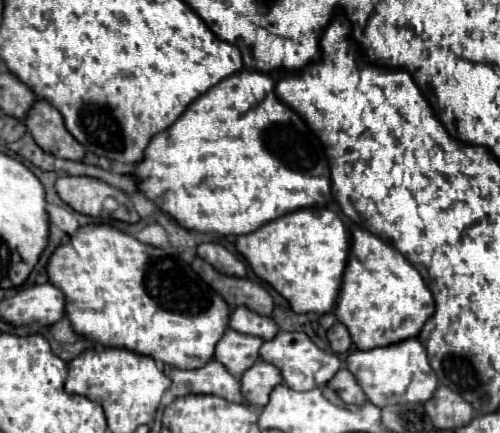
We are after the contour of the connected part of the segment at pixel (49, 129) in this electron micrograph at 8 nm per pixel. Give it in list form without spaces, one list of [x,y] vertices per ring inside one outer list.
[[[39,99],[31,107],[25,125],[43,151],[55,157],[83,161],[85,147],[67,131],[61,113],[47,101]]]

